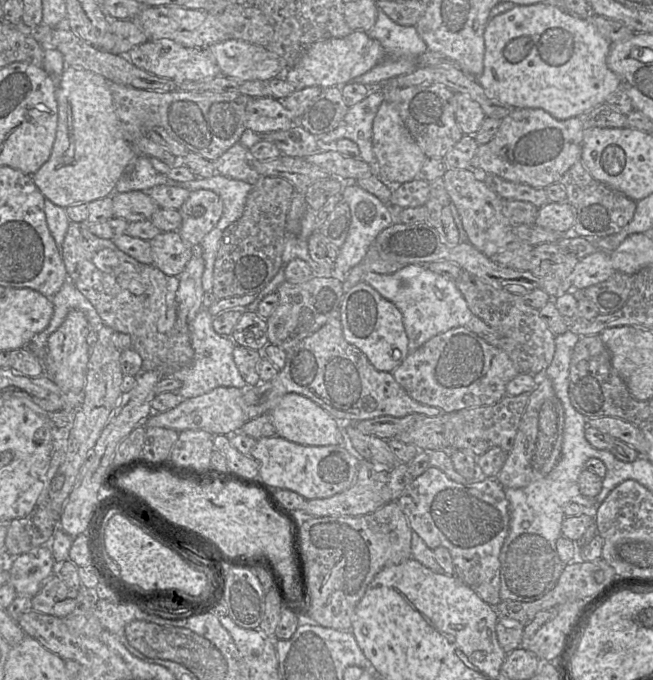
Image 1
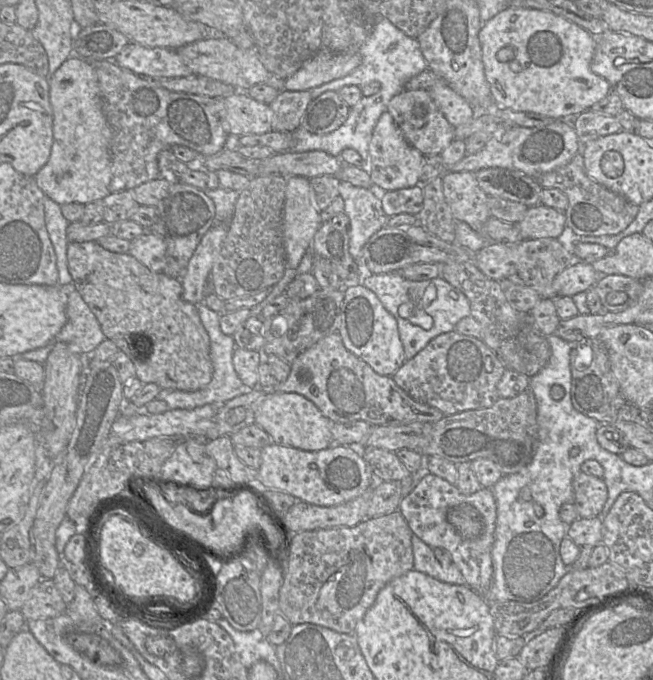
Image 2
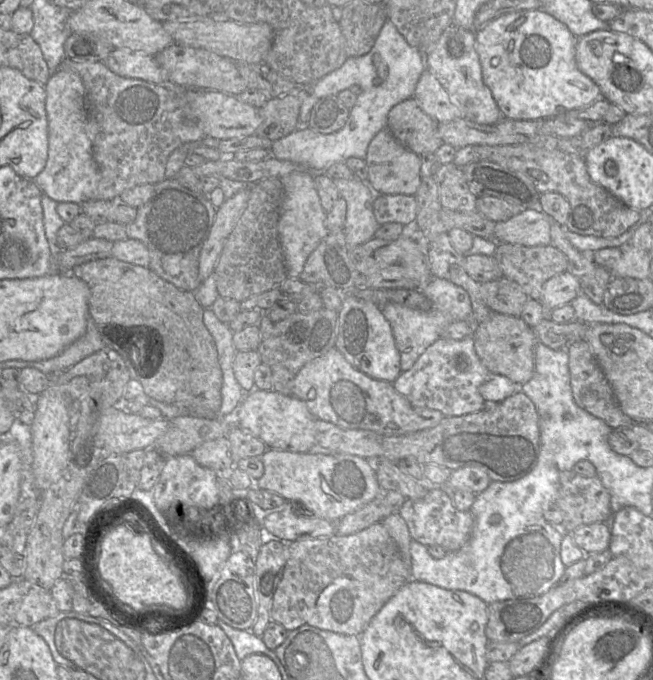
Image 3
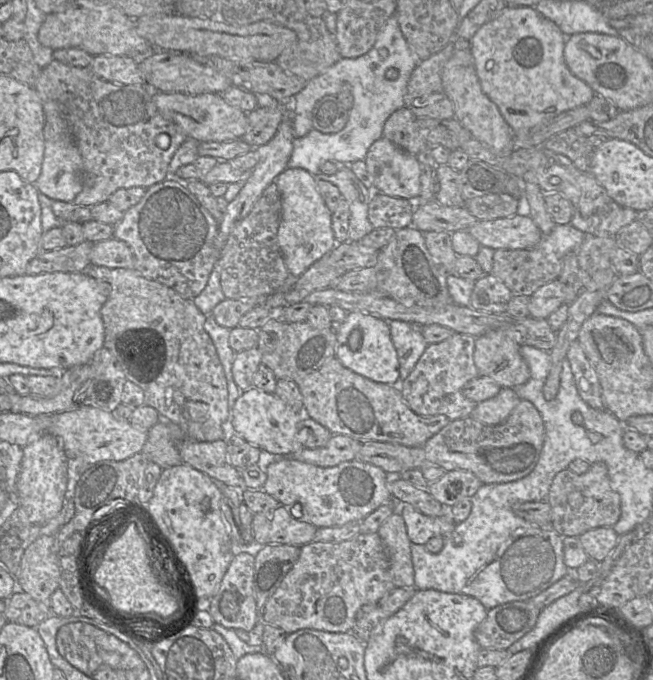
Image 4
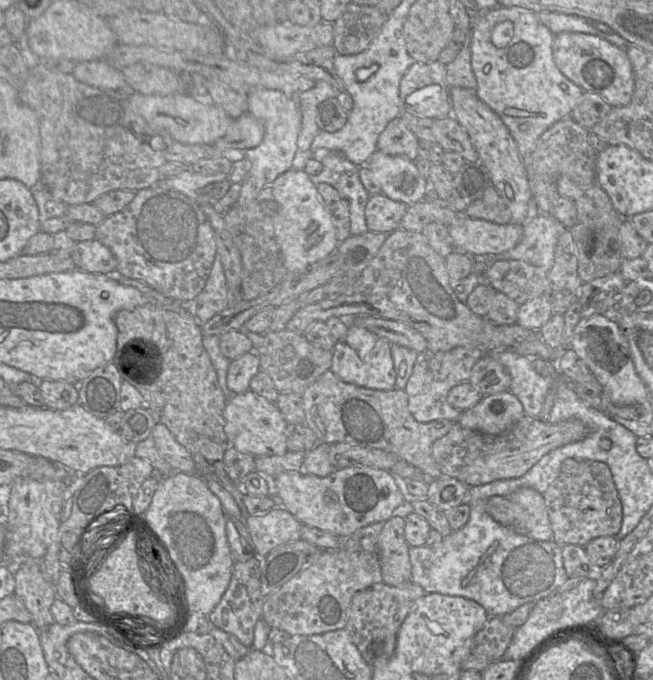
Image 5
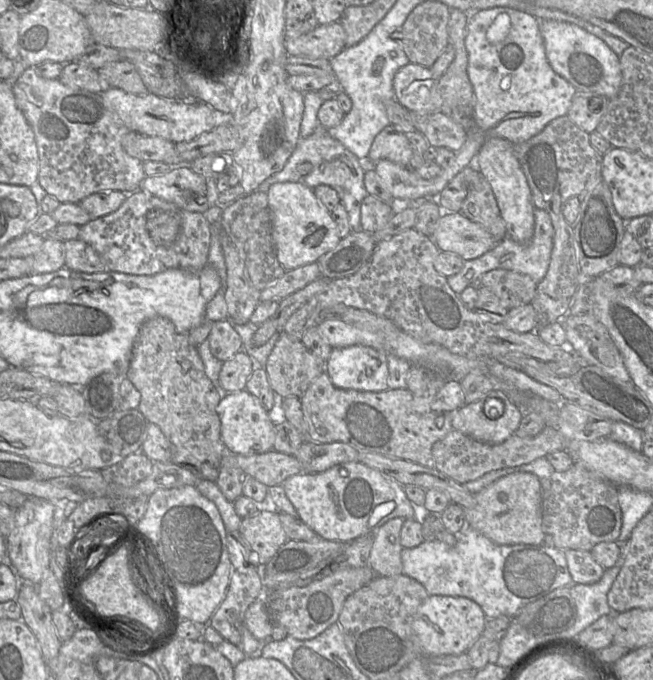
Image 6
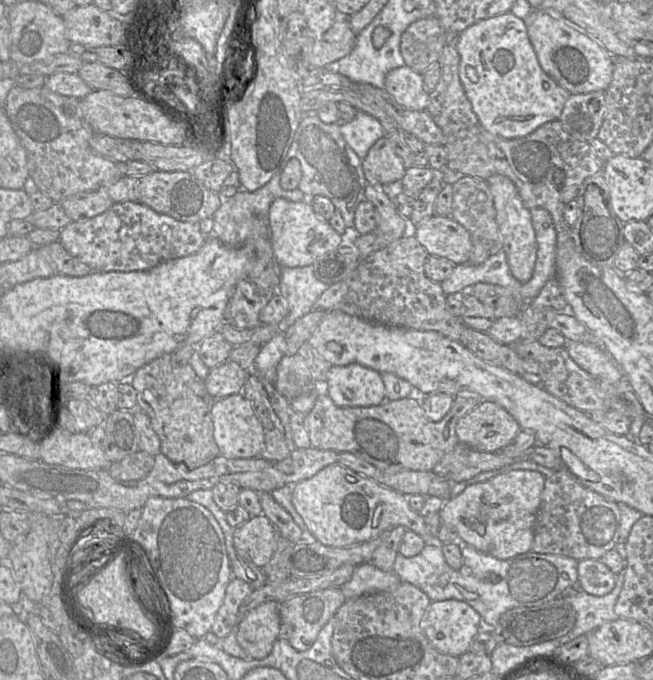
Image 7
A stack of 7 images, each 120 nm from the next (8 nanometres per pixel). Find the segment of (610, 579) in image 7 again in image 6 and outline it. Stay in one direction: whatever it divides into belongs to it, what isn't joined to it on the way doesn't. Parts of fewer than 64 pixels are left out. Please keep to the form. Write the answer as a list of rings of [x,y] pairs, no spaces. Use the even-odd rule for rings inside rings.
[[[568,549],[564,553],[573,584],[593,584],[602,578],[605,569],[594,560],[591,552]]]

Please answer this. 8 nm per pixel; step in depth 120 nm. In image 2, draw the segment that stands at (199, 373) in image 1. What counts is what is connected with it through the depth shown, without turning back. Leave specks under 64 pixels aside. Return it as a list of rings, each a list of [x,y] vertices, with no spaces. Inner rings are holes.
[[[204,302],[197,305],[200,320],[210,339],[210,358],[213,376],[208,385],[196,391],[162,389],[156,398],[165,401],[170,409],[194,409],[206,404],[225,404],[232,398],[247,393],[250,389],[241,381],[233,366],[233,352],[236,348],[232,336],[226,335],[220,328],[220,314],[209,309]]]

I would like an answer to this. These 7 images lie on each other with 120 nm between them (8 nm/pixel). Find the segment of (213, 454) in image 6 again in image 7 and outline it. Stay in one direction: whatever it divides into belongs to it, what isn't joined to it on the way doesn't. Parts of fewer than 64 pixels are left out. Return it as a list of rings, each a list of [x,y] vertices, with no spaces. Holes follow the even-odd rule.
[[[164,354],[140,367],[129,381],[137,391],[136,409],[149,416],[152,427],[161,441],[161,453],[170,461],[195,469],[220,455],[214,440],[214,425],[211,418],[211,408],[216,399],[208,393],[204,380],[197,376],[190,364],[181,366],[175,362],[173,354]]]

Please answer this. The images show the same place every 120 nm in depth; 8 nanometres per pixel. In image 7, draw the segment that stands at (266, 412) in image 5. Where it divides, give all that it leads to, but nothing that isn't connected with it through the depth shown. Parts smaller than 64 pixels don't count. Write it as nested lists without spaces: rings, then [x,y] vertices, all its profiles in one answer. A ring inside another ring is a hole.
[[[242,393],[216,399],[211,408],[211,418],[214,425],[214,440],[220,455],[228,459],[250,459],[260,456],[265,446],[266,430]]]

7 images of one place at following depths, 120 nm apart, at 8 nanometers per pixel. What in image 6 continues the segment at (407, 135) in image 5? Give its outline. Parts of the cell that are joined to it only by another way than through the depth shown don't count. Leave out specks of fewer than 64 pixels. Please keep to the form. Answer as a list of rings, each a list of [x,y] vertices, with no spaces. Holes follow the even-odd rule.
[[[389,125],[375,137],[368,159],[371,164],[385,159],[409,167],[412,154],[413,148],[408,136],[393,125]]]

